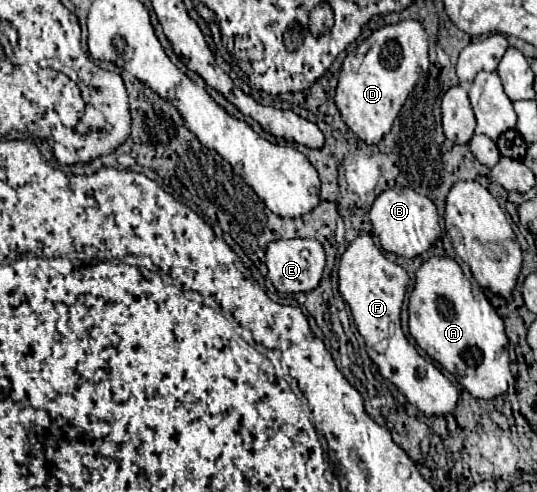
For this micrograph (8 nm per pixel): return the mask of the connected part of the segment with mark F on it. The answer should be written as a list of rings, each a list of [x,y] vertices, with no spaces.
[[[360,235],[344,251],[340,259],[338,277],[338,291],[352,311],[356,329],[362,335],[366,351],[370,359],[376,363],[380,375],[394,383],[406,397],[406,401],[424,415],[442,417],[452,413],[456,409],[458,389],[442,375],[440,369],[436,369],[432,363],[418,355],[418,351],[406,339],[400,327],[400,309],[410,283],[408,273],[400,265],[388,261],[382,255],[382,251],[374,245],[370,235]]]

